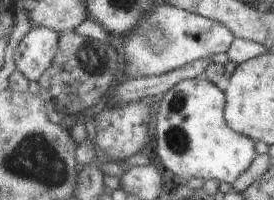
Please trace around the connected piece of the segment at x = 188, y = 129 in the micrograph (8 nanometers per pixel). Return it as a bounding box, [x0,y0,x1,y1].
[157,76,257,184]

